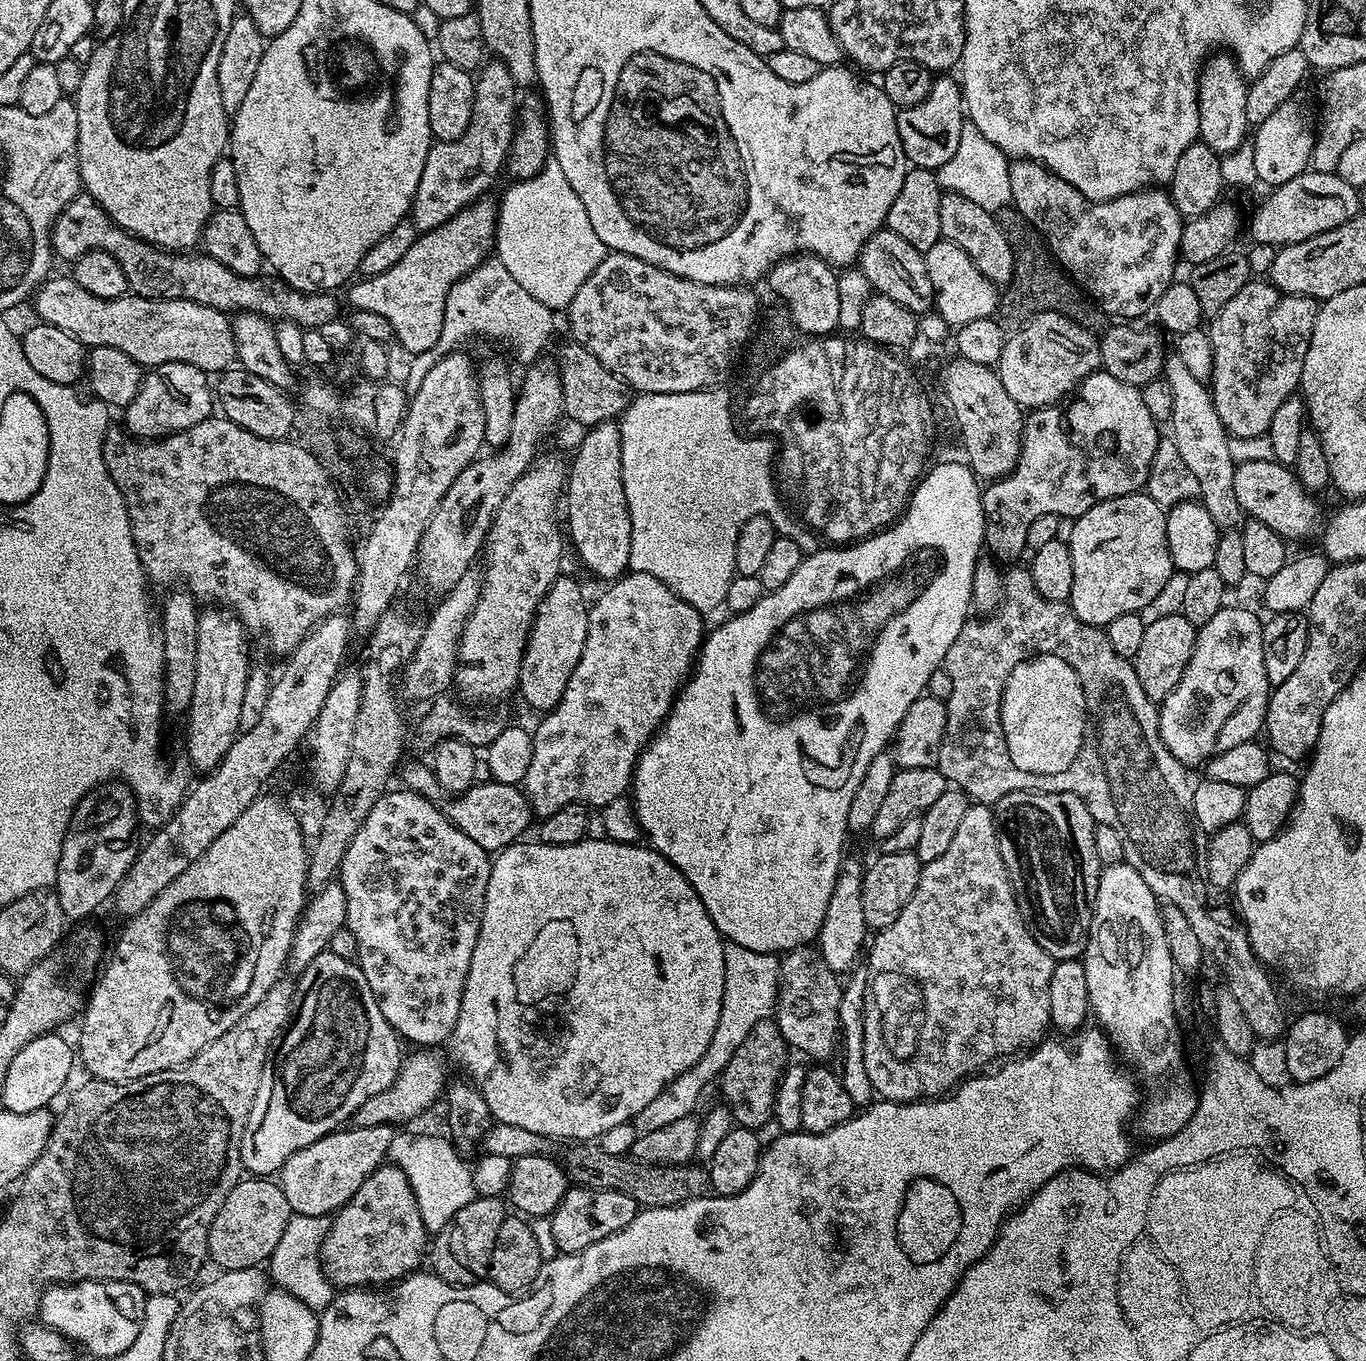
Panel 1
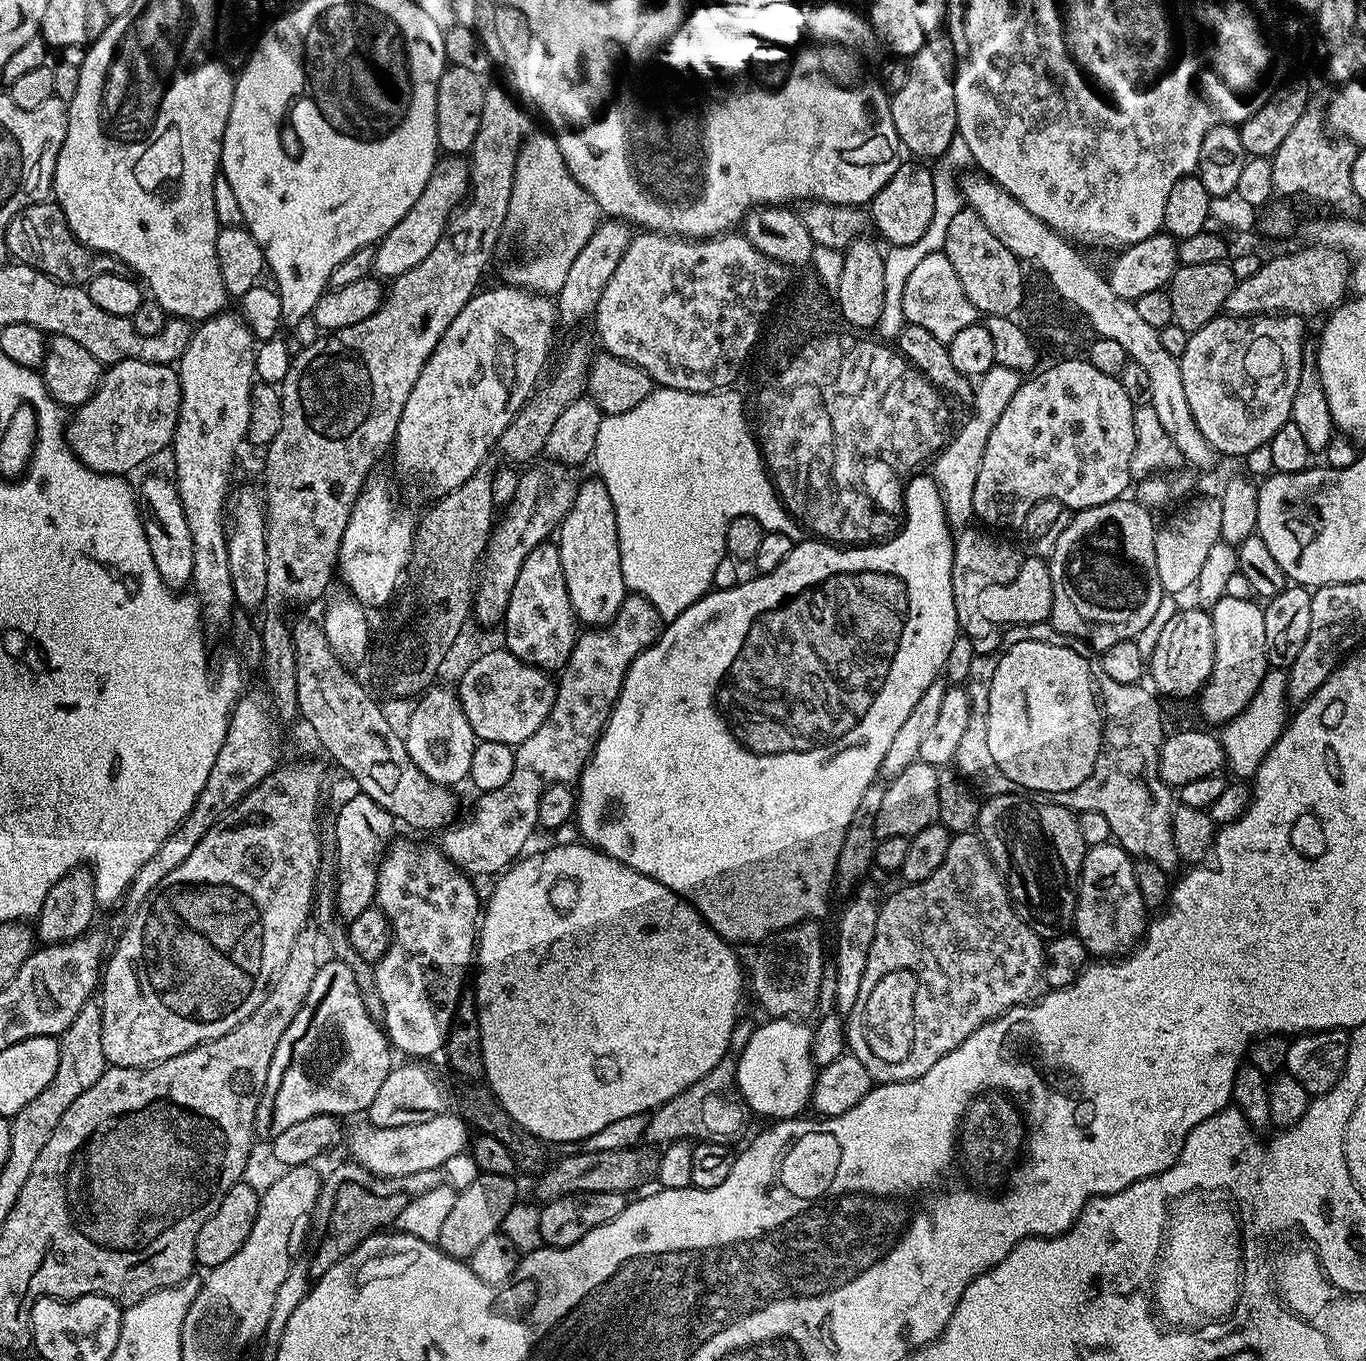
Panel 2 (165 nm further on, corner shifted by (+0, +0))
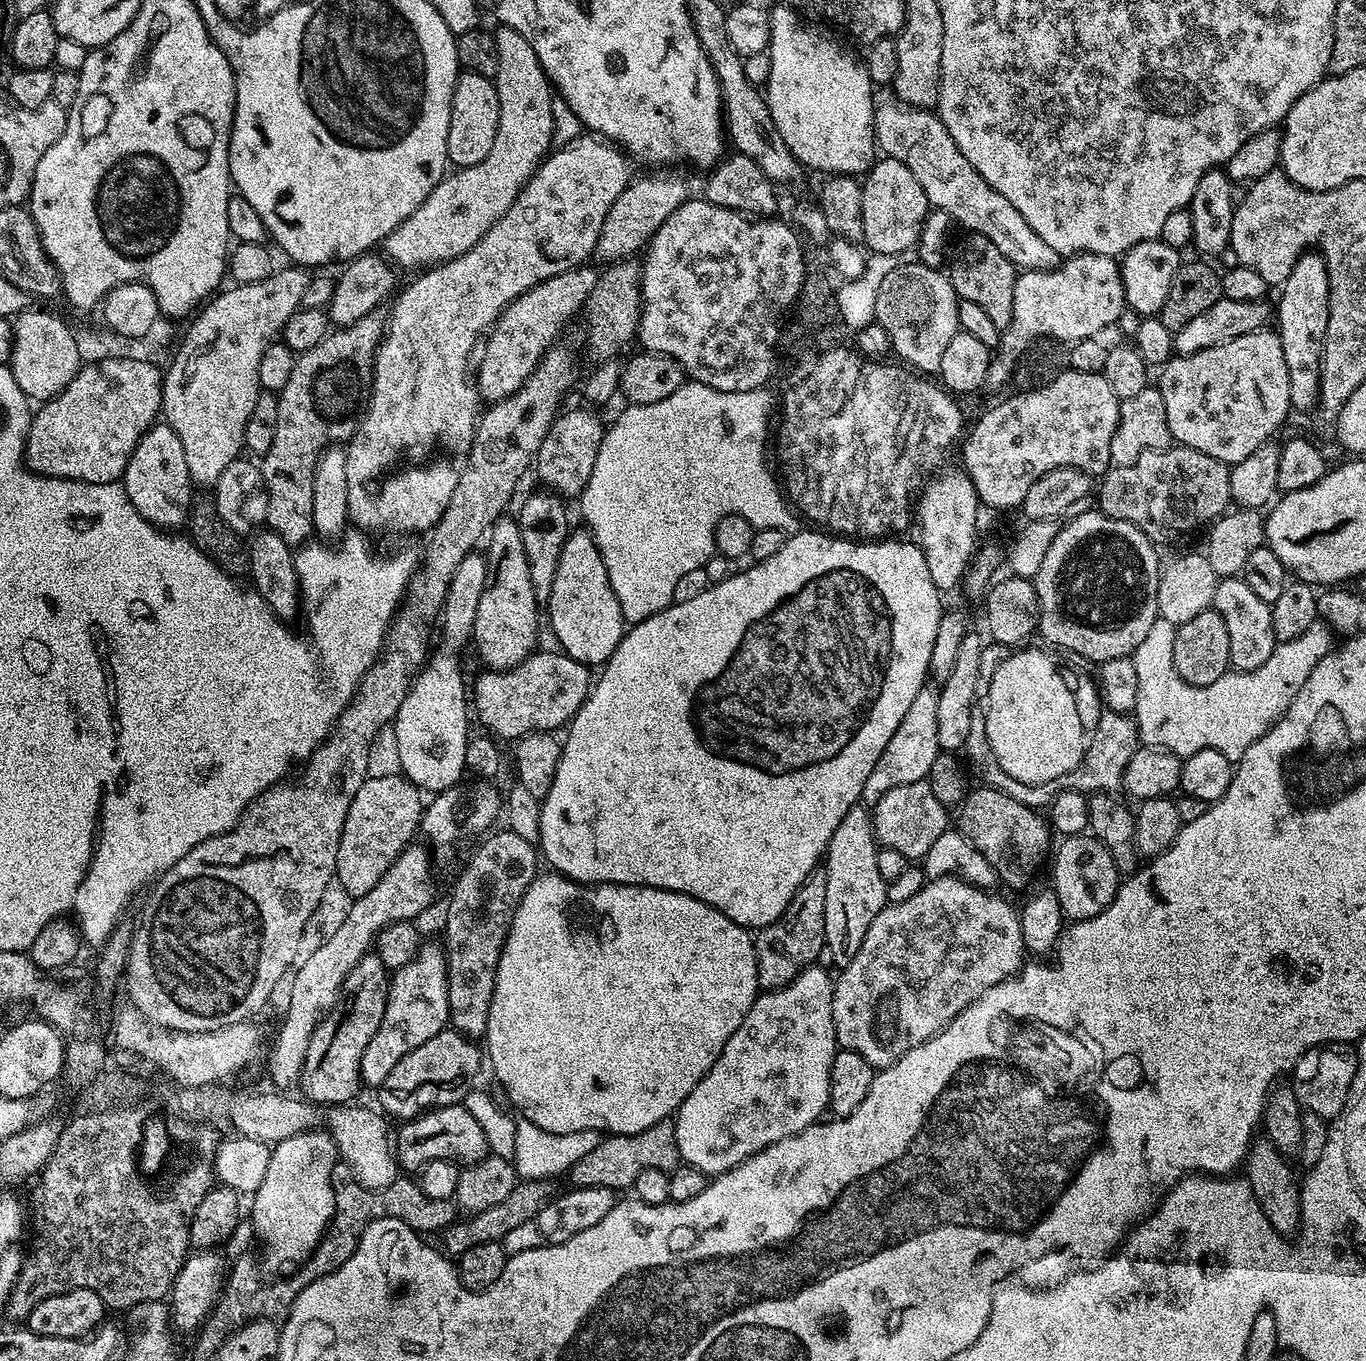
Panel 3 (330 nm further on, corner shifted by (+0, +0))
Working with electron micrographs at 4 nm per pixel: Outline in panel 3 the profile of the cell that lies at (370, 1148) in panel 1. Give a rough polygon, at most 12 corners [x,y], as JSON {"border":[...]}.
{"border":[[445,1026],[386,1074],[379,1107],[405,1122],[464,1102],[482,1064]]}

